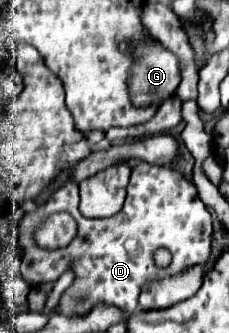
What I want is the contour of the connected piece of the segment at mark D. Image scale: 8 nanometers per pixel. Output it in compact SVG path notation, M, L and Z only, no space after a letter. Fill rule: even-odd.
M149 162L135 164L123 210L117 216L101 220L83 218L77 208L77 184L65 184L45 206L27 214L27 236L21 236L25 248L21 278L29 284L41 284L57 280L67 268L73 268L75 282L61 296L57 306L59 314L87 314L99 302L113 304L125 314L133 314L141 286L147 280L173 276L193 264L205 264L211 254L211 214L199 200L195 186L187 184L183 178L177 184L177 178L177 172L171 168L151 166ZM53 212L69 212L77 222L77 234L69 246L49 250L37 246L33 234ZM157 248L167 248L171 252L171 264L167 268L155 268L153 254Z

